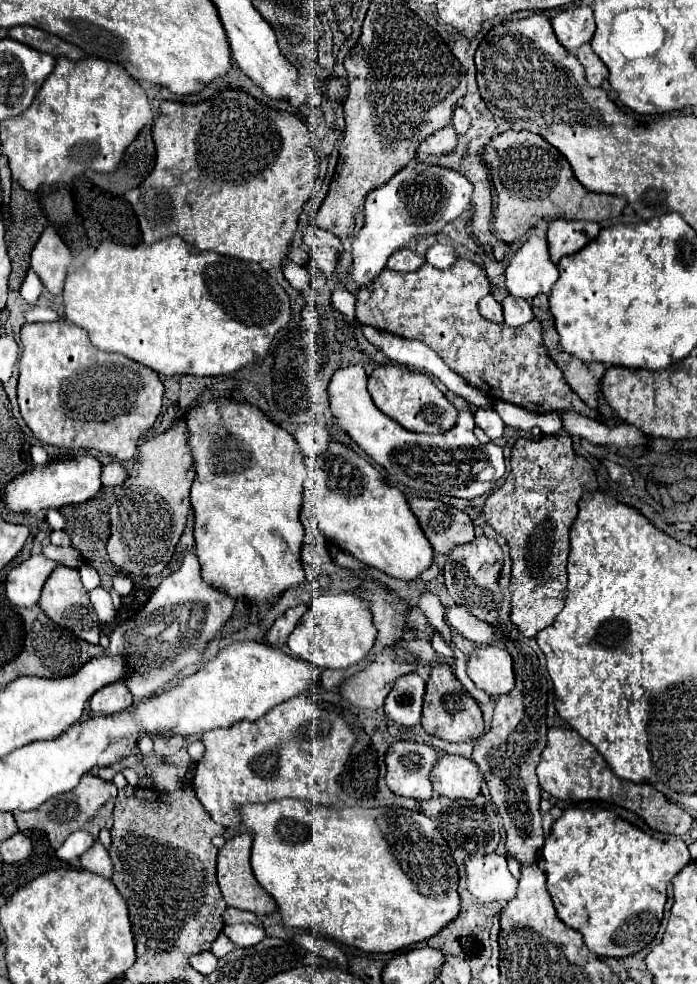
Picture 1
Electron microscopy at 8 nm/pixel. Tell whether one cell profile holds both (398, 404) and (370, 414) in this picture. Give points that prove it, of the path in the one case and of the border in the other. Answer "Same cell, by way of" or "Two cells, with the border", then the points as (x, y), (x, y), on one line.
Two cells, with the border (369, 374), (367, 390), (374, 400), (374, 405), (384, 415), (388, 415), (390, 419), (399, 423), (404, 429), (414, 433), (425, 434)

